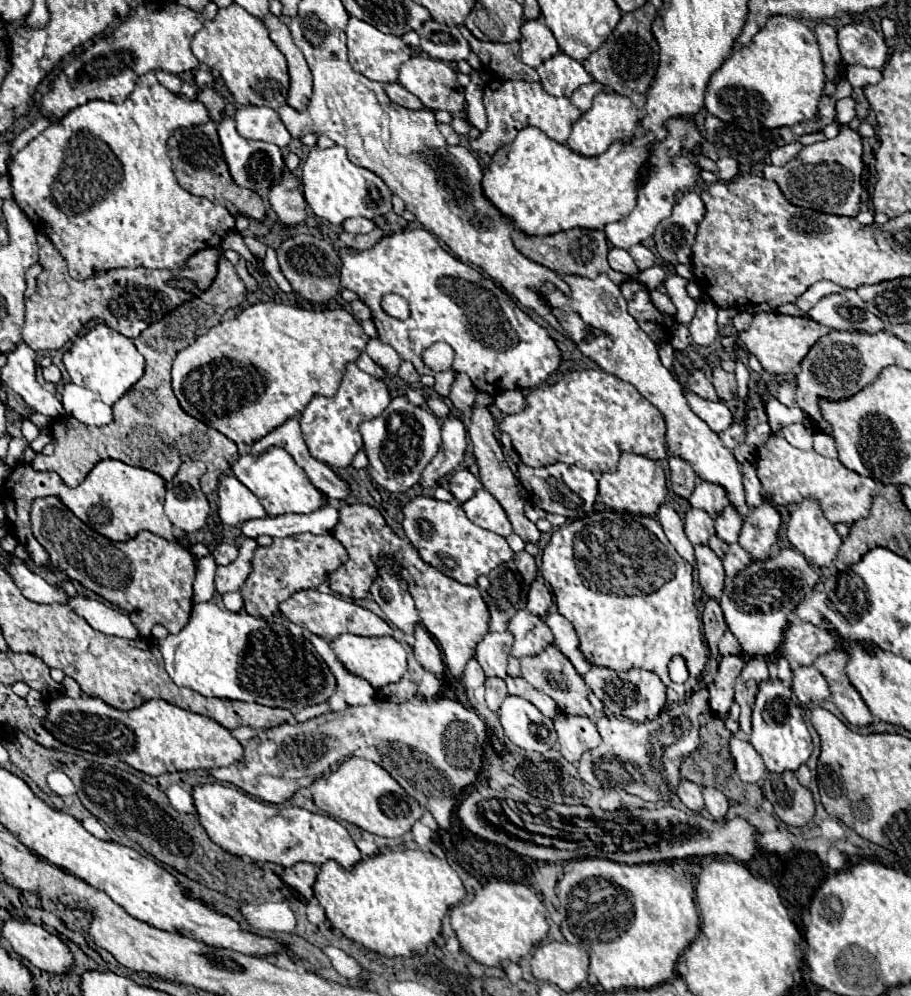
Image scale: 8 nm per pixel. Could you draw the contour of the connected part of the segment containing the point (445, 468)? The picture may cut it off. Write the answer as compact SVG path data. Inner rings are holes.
M451 416L445 420L443 428L443 444L437 452L437 456L427 464L423 470L423 486L433 486L439 478L447 476L451 470L455 470L463 462L463 452L467 446L467 432L459 418Z

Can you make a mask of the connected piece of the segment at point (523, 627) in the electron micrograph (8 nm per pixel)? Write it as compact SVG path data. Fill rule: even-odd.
M519 610L509 622L507 632L513 636L511 654L515 658L523 658L529 654L539 654L553 642L553 634L549 626L539 618L529 614L527 610Z

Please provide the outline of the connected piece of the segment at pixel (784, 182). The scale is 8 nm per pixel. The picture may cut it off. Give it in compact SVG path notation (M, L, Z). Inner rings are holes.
M841 124L841 132L831 140L821 140L811 146L803 146L801 152L785 166L765 166L765 178L775 180L789 202L795 206L813 208L825 214L857 216L861 204L861 172L863 172L863 146L861 136Z

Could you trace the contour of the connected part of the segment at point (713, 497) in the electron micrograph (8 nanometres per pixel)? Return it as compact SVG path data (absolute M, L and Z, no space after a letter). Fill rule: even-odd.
M699 482L689 498L689 504L715 518L725 506L729 506L729 498L725 490L721 490L721 486L713 486L711 482Z

